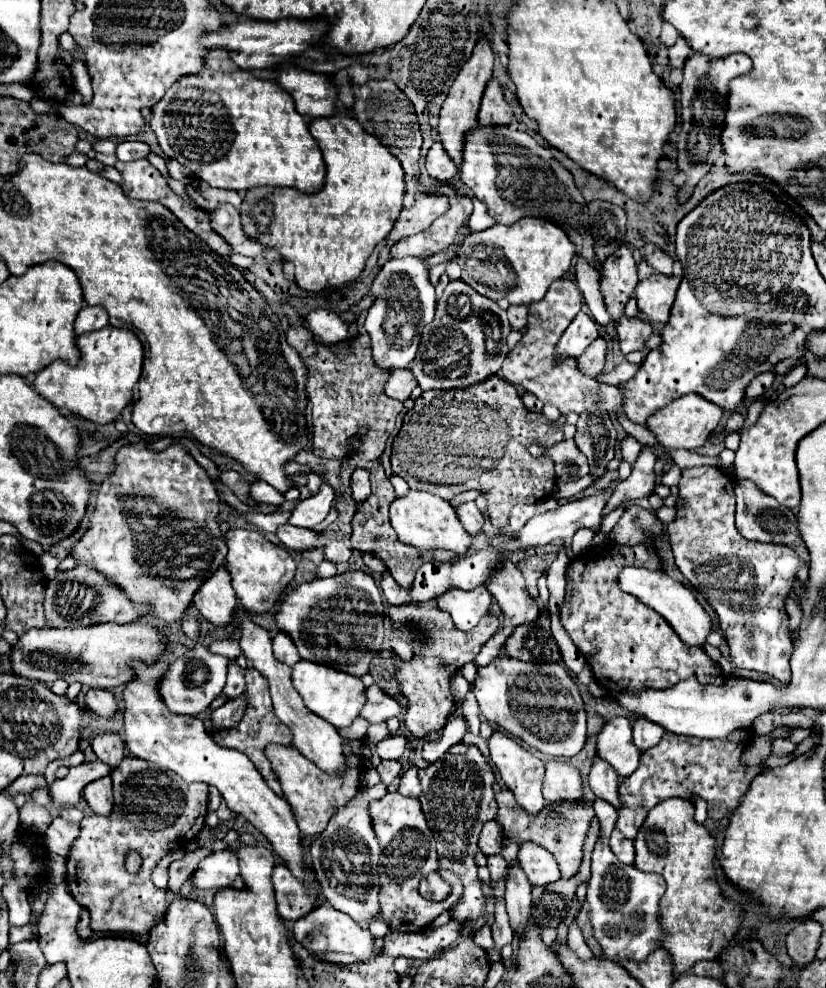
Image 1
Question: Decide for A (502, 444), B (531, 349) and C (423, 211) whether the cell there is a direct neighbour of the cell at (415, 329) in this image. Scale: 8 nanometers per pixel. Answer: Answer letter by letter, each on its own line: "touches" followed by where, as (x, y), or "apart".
A: apart
B: apart
C: touches (385, 262)

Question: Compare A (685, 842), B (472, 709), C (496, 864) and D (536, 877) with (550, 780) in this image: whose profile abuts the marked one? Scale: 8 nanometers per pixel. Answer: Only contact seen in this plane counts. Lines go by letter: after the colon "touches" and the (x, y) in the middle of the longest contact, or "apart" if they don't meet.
A: apart
B: apart
C: apart
D: apart

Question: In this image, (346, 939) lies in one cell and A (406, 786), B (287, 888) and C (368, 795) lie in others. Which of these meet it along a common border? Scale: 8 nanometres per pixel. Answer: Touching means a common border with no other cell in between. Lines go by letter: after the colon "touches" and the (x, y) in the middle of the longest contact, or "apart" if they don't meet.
A: apart
B: touches (305, 914)
C: touches (340, 910)

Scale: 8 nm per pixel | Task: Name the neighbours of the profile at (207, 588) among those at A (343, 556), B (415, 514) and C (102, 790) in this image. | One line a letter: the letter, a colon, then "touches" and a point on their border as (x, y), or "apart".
A: apart
B: apart
C: apart

